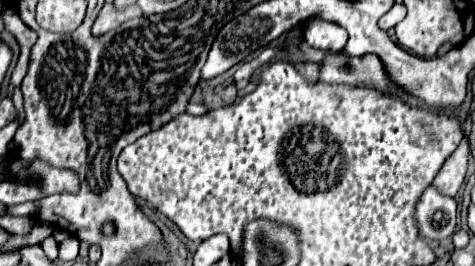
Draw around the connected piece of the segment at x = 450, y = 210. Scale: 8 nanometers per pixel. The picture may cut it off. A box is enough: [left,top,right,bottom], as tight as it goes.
[414,184,456,240]

